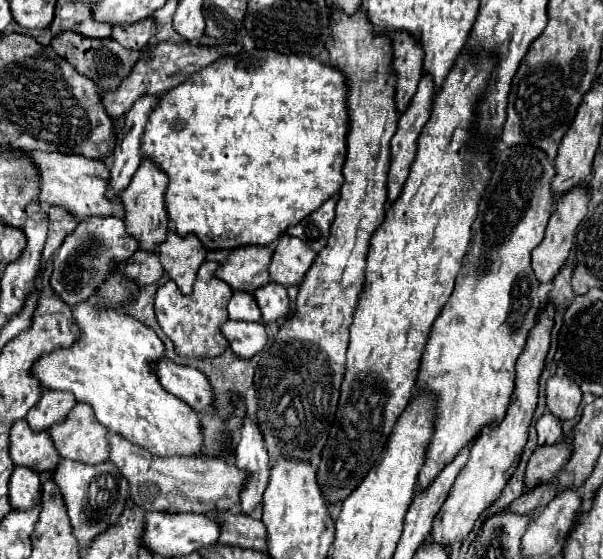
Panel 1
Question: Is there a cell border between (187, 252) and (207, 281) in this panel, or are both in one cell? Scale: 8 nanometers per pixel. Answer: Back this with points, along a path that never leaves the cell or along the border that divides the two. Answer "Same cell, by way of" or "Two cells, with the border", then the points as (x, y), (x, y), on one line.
Two cells, with the border (171, 280), (176, 282), (178, 289), (184, 295), (189, 295), (193, 291), (198, 271), (206, 260)

